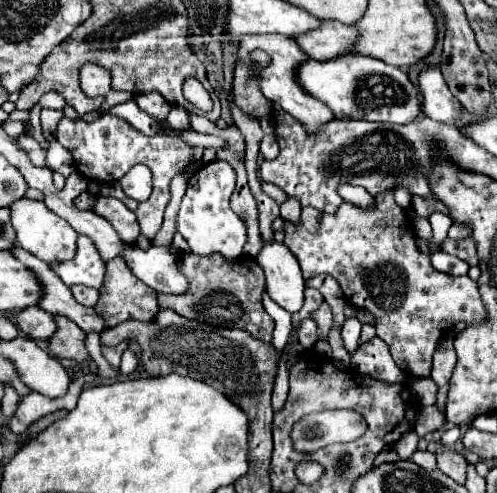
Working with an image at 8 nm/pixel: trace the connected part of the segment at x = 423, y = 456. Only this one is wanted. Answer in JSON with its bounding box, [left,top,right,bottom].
[411,452,435,470]

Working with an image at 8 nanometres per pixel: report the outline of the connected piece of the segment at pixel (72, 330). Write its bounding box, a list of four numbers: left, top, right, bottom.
[49,314,91,362]

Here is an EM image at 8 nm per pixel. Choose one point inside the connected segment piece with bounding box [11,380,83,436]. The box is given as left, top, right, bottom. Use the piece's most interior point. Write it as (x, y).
(31, 408)

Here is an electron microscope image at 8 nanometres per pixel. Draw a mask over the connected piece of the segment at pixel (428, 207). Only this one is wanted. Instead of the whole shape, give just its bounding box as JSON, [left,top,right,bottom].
[413,194,449,218]

